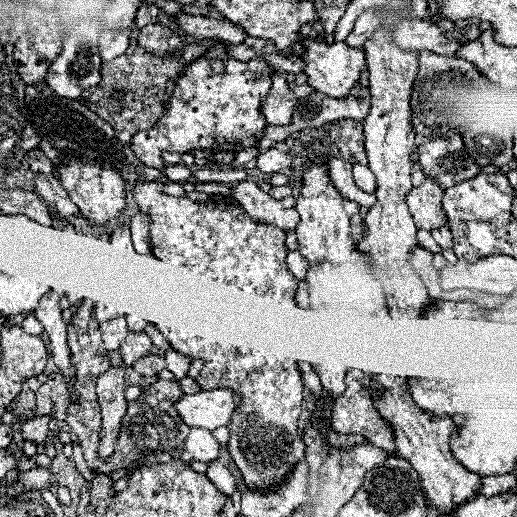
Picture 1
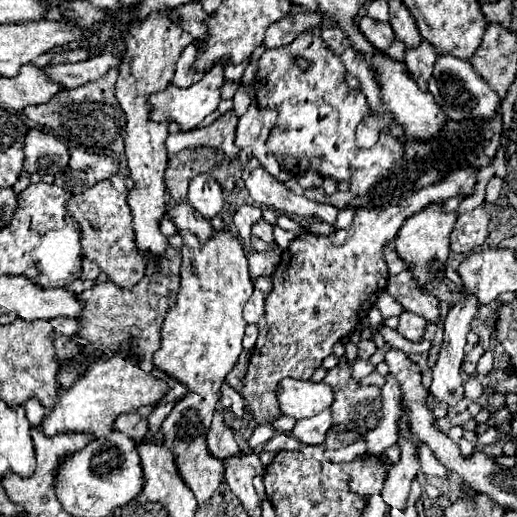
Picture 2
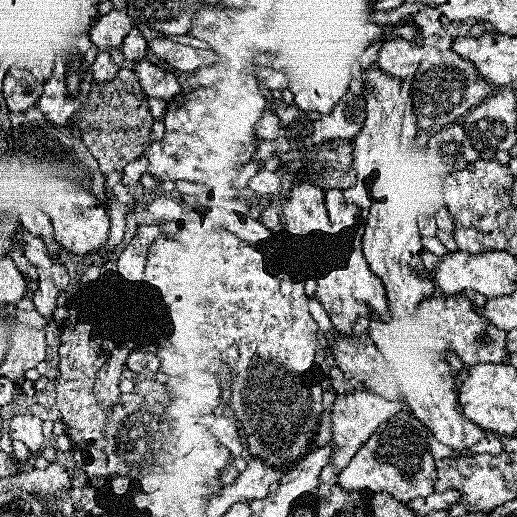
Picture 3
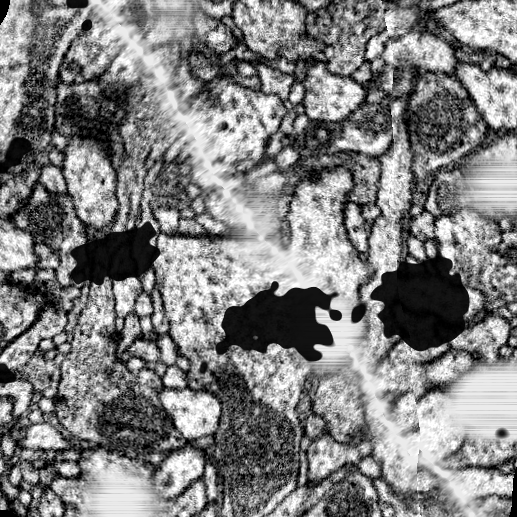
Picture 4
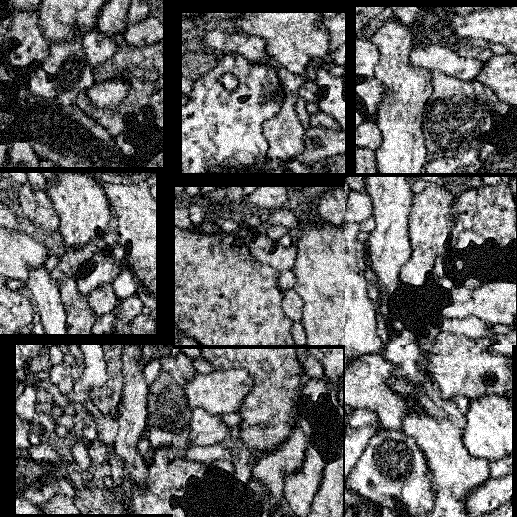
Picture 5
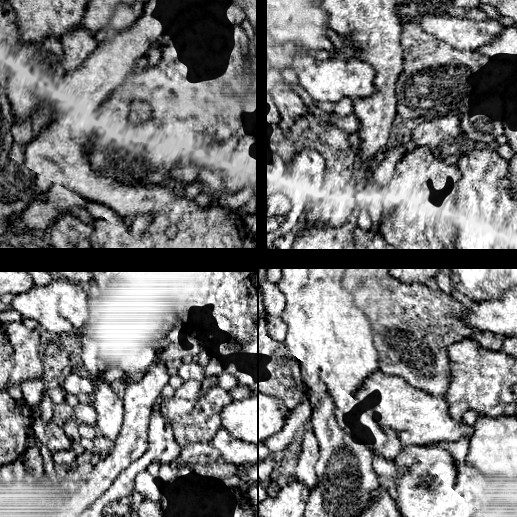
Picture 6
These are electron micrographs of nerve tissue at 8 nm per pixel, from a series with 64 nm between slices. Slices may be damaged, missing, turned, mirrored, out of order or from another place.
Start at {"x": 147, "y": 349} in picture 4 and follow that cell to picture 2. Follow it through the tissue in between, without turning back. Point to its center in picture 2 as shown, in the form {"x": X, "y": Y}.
{"x": 365, "y": 349}

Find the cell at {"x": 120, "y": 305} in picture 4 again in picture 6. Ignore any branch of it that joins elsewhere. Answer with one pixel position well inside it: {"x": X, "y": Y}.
{"x": 139, "y": 359}

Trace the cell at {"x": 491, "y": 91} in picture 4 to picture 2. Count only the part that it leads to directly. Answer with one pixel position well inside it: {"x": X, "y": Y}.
{"x": 30, "y": 87}

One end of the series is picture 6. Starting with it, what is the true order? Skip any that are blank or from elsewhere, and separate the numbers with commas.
6, 2, 5, 1, 3, 4

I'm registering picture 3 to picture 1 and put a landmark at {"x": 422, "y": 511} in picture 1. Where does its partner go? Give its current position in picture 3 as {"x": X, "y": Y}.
{"x": 435, "y": 465}

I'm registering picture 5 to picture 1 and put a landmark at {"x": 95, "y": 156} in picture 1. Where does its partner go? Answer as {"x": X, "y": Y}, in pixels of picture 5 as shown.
{"x": 83, "y": 161}

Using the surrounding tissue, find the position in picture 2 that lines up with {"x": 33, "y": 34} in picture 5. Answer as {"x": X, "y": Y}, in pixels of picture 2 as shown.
{"x": 485, "y": 41}

